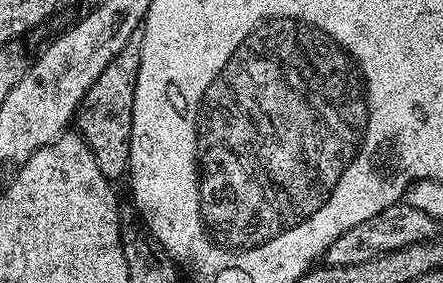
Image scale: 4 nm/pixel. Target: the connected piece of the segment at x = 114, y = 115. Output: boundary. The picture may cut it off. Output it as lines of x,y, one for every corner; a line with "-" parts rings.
141,30
128,37
128,43
104,68
104,73
96,77
92,89
84,97
76,116
76,127
82,139
92,149
100,173
111,181
125,176
130,170
130,134
132,133
132,105
136,97
136,77
140,73
140,53
142,52

